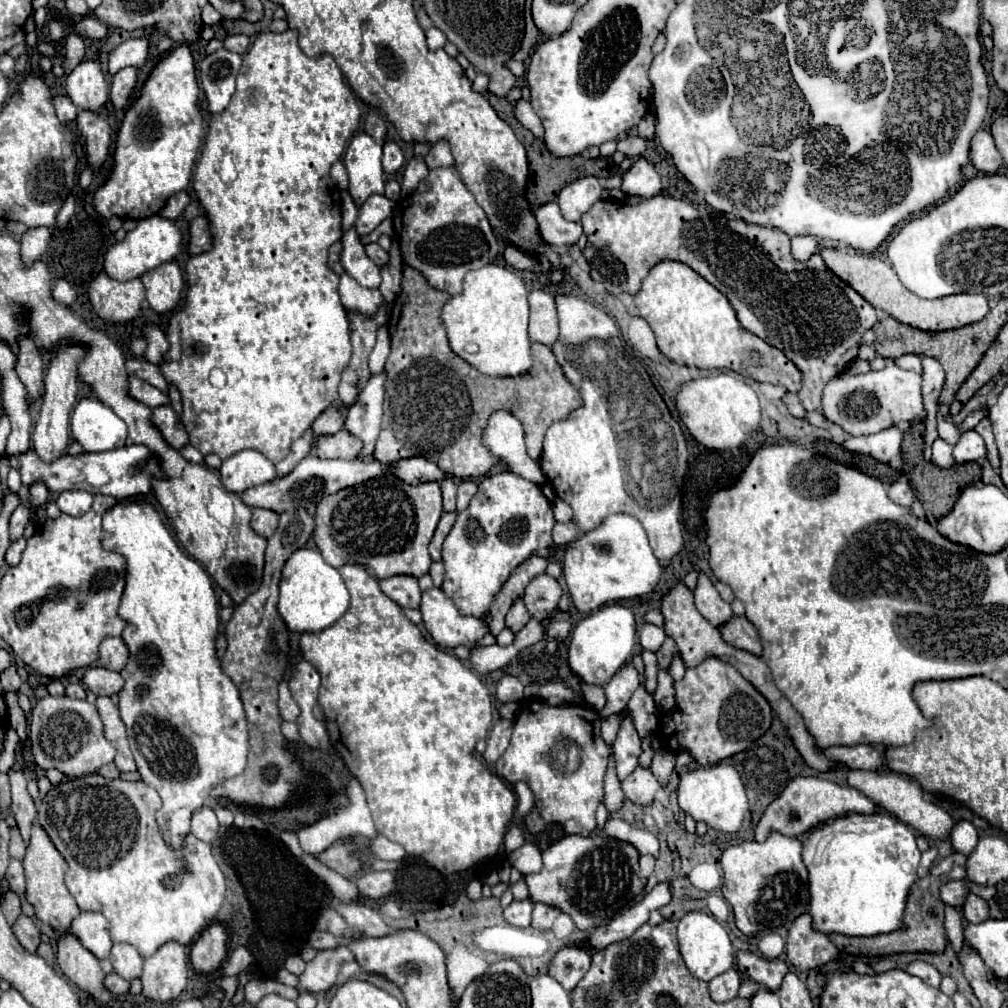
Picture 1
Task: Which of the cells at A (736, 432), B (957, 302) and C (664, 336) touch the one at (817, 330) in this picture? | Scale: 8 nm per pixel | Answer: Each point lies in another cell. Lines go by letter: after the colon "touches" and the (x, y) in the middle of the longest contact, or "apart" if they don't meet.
A: apart
B: touches (847, 283)
C: touches (731, 307)

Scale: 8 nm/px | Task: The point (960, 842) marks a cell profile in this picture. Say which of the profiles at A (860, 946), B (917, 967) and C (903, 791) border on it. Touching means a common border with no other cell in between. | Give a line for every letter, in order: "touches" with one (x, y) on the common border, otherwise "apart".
A: touches (961, 853)
B: apart
C: touches (951, 829)

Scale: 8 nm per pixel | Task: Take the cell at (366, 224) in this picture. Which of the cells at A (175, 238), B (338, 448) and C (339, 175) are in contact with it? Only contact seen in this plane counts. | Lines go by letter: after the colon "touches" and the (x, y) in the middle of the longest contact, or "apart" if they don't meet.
A: apart
B: apart
C: apart

